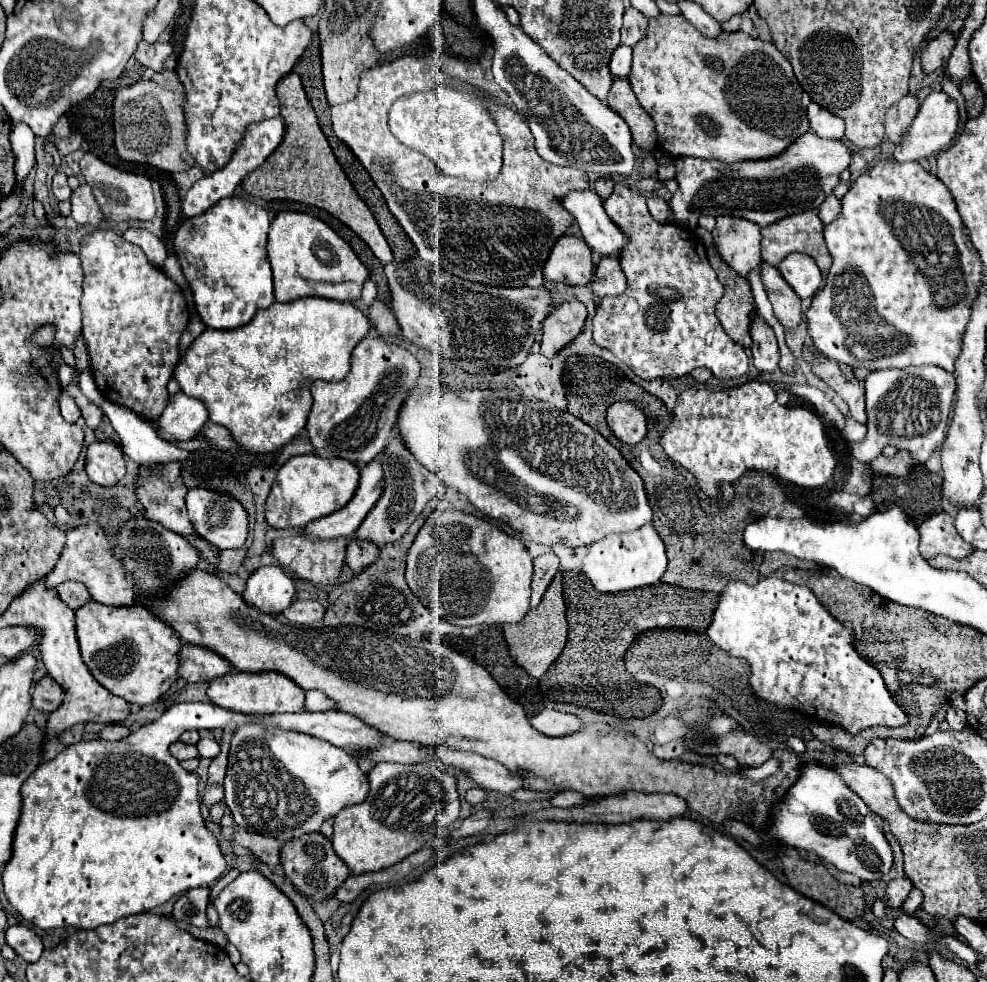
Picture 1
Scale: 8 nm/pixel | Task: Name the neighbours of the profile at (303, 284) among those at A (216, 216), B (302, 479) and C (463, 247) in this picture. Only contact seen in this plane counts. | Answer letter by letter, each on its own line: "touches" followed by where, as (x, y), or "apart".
A: touches (269, 262)
B: apart
C: apart

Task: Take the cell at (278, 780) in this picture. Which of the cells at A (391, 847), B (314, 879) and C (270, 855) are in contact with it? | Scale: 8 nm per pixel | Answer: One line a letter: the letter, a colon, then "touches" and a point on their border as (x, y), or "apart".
A: touches (357, 802)
B: touches (300, 835)
C: touches (259, 833)

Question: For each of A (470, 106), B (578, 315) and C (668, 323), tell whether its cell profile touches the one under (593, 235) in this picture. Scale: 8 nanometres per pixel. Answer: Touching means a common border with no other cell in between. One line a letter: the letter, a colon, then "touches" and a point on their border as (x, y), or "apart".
A: apart
B: apart
C: touches (617, 225)

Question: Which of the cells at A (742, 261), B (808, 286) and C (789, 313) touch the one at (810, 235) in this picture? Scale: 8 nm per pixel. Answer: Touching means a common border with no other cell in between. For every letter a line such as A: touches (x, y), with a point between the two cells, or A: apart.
A: touches (760, 244)
B: touches (808, 256)
C: touches (769, 264)

